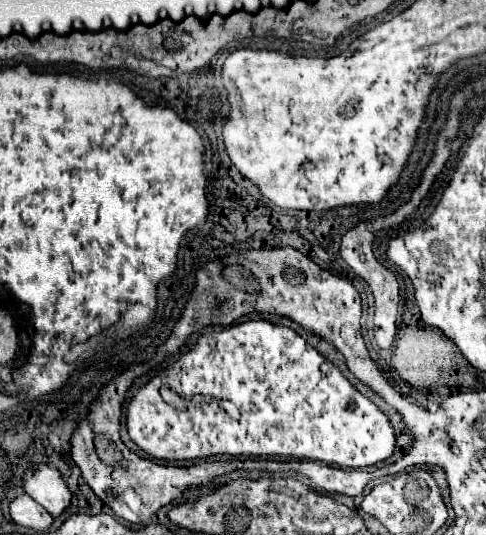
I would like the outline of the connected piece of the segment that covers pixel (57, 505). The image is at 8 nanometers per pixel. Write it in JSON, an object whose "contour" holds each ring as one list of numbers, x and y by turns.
{"contour":[[39,464,33,470,27,470,23,478,23,486,25,486,25,492,35,502,39,502,53,518,61,516,71,506,73,494,67,488,57,468]]}

